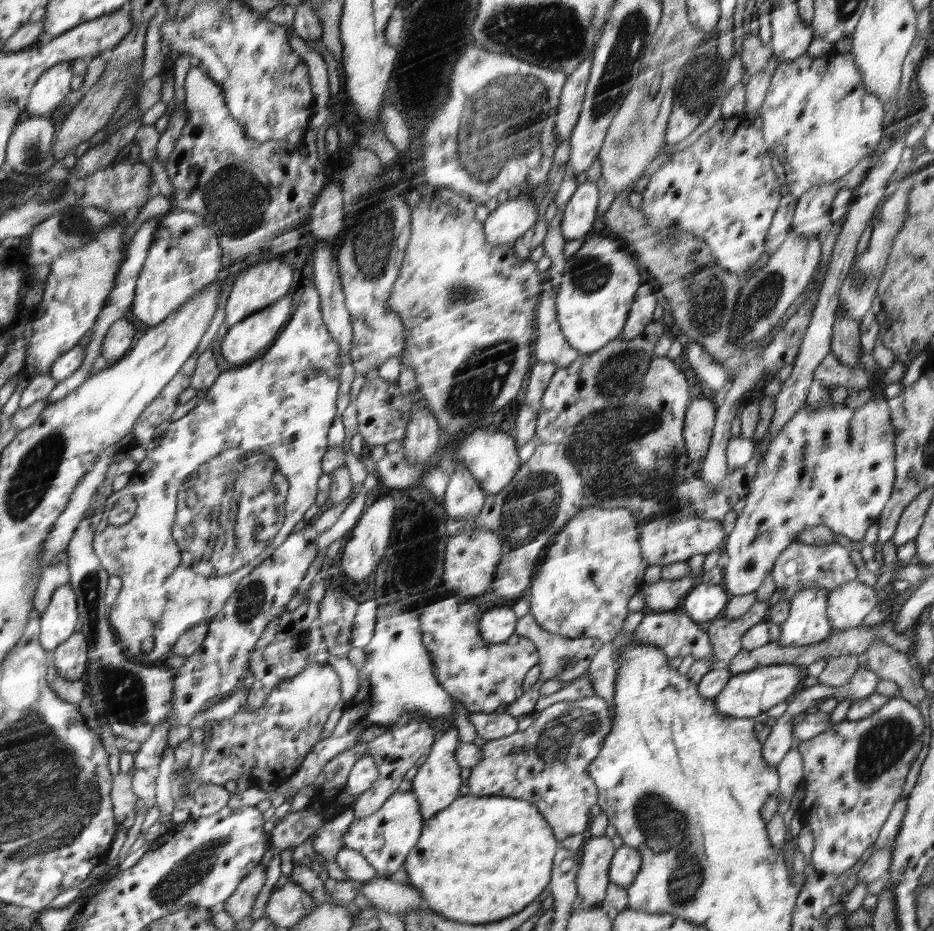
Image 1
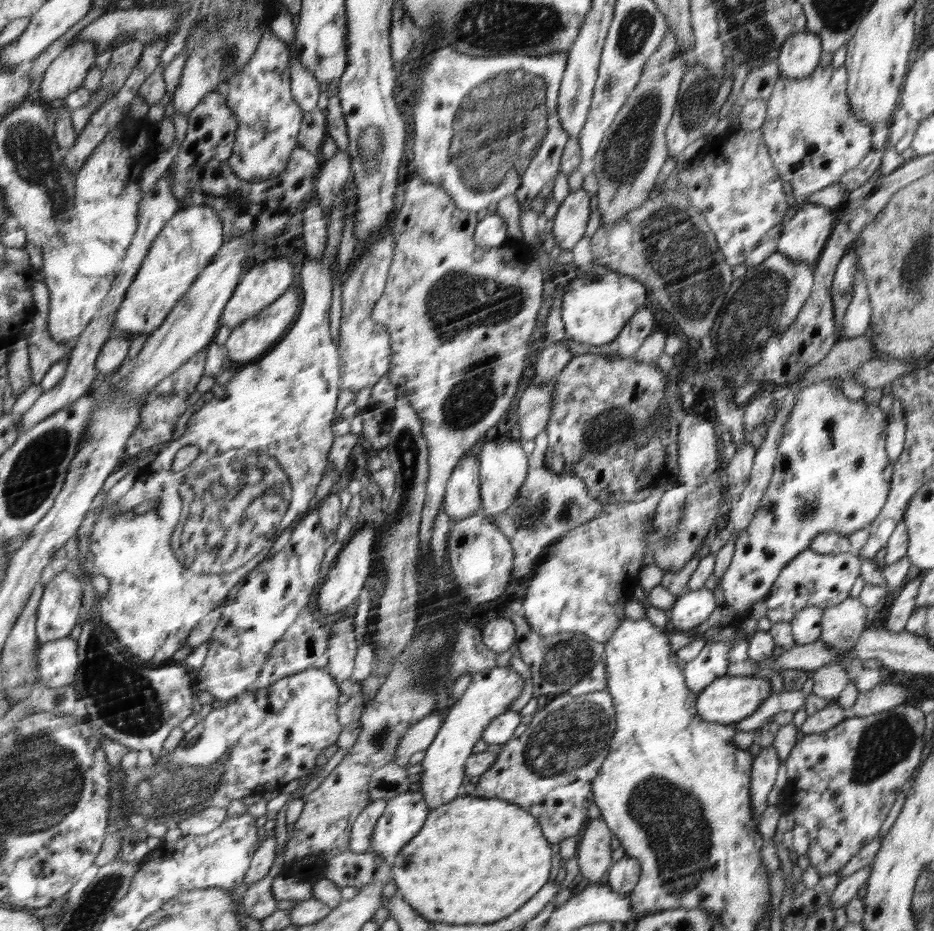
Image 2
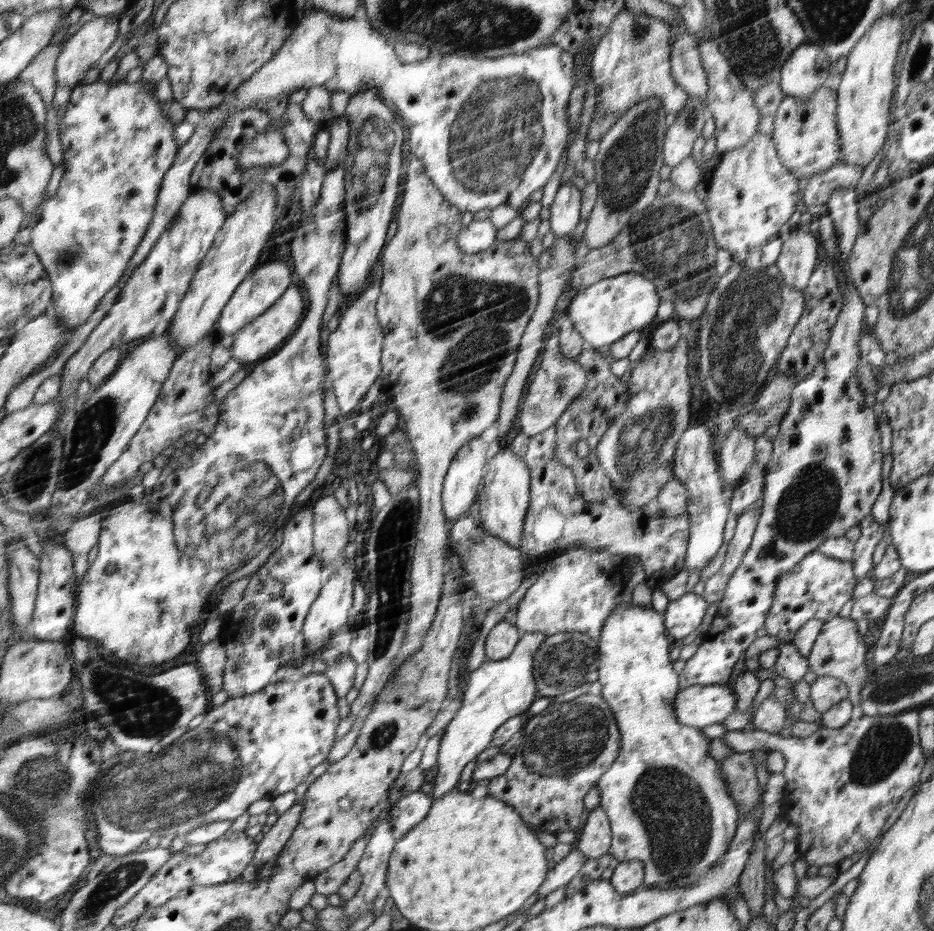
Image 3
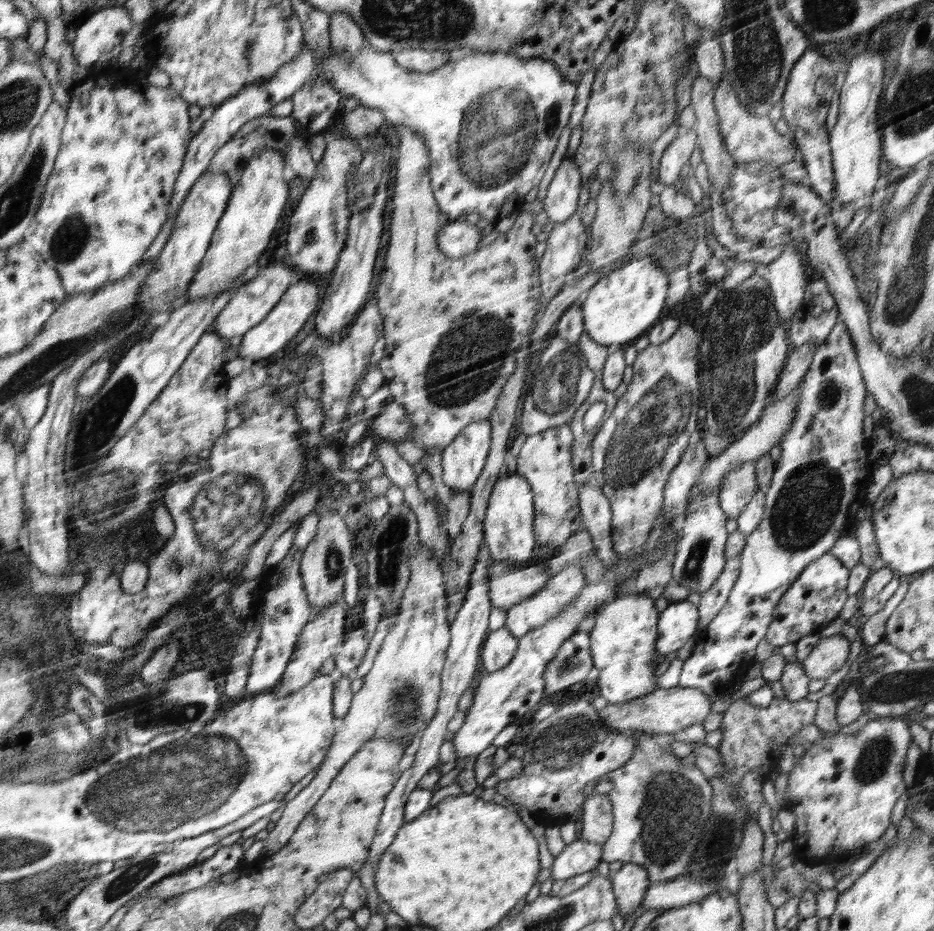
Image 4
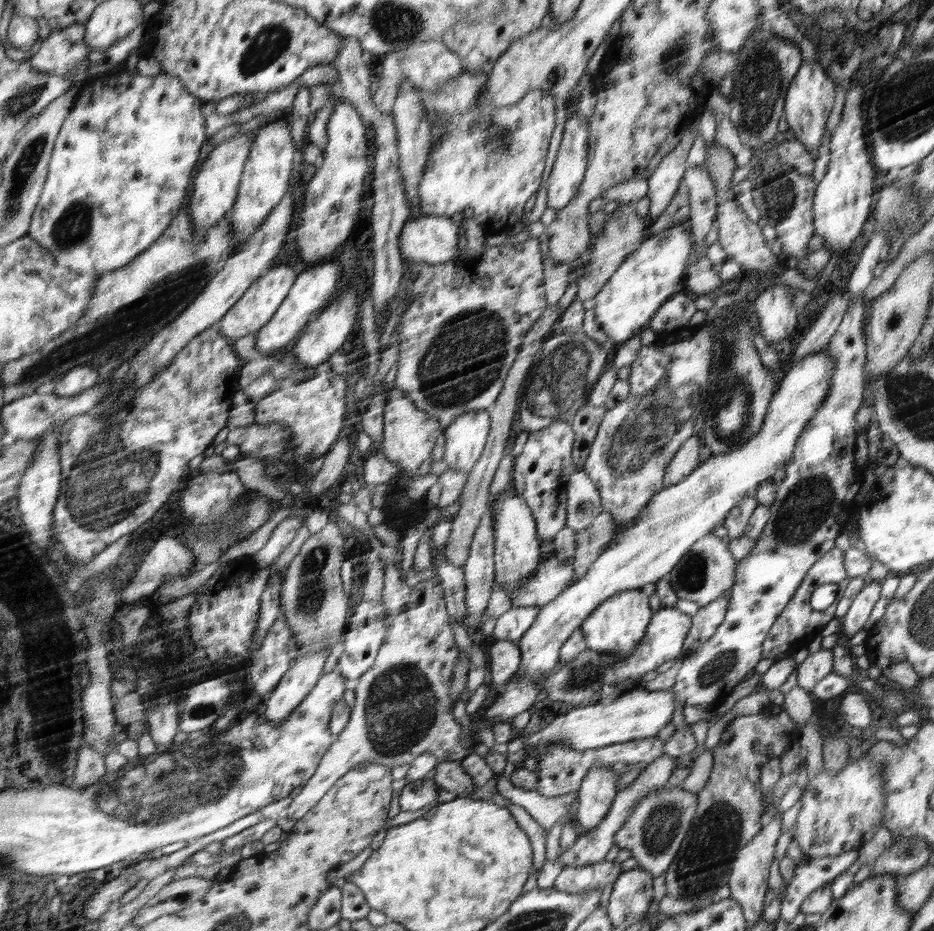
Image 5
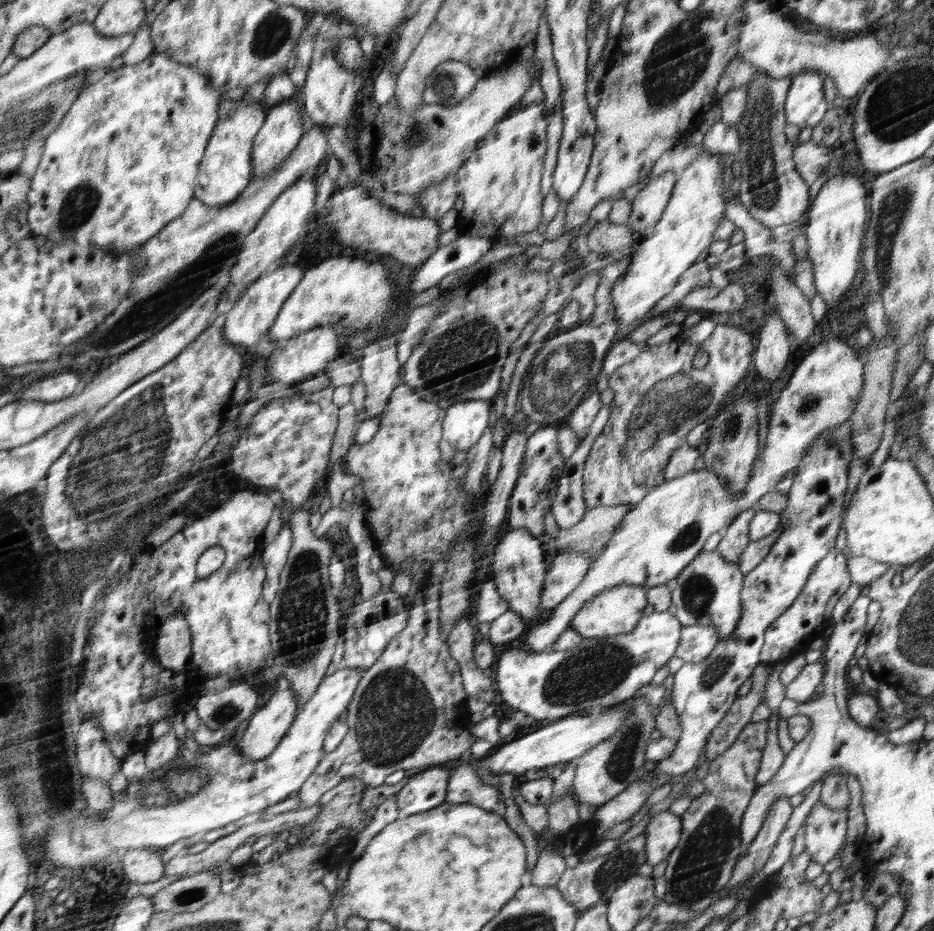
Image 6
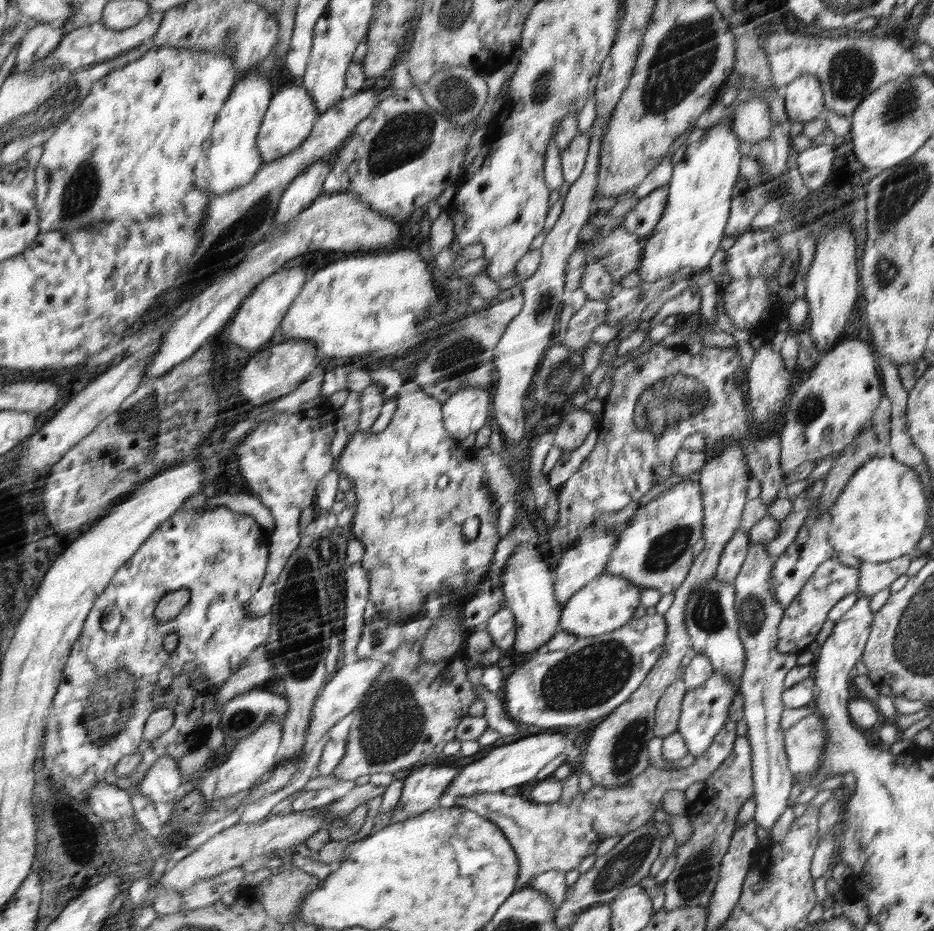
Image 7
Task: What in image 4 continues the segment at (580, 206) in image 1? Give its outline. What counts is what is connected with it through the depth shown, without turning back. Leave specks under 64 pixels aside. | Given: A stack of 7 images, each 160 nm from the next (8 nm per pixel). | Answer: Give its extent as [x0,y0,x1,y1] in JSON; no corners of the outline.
[543,157,582,223]

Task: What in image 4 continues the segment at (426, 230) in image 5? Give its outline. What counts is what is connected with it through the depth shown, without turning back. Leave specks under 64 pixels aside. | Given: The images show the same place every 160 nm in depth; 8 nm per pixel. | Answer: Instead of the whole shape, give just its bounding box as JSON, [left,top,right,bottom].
[438,221,483,258]

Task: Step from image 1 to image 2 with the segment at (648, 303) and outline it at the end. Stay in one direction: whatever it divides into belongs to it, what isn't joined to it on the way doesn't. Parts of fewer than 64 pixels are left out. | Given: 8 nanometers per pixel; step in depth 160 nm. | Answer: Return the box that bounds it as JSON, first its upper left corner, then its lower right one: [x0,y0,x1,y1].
[615,306,655,356]

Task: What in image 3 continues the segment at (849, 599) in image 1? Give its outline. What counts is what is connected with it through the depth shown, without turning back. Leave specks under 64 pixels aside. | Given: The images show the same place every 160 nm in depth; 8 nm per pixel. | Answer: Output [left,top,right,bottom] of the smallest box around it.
[807,615,868,720]

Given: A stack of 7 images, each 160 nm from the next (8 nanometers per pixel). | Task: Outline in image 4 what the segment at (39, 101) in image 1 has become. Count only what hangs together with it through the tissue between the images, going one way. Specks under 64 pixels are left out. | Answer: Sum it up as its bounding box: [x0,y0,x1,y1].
[71,6,132,64]

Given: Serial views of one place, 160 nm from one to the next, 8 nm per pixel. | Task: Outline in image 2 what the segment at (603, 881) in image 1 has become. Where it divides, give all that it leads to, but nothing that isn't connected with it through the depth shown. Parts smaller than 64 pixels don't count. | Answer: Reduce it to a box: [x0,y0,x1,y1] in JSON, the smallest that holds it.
[577,818,612,883]

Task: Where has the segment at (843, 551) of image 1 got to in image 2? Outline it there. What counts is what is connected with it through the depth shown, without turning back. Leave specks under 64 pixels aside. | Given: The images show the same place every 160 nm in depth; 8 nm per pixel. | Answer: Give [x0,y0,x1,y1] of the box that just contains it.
[765,548,861,622]

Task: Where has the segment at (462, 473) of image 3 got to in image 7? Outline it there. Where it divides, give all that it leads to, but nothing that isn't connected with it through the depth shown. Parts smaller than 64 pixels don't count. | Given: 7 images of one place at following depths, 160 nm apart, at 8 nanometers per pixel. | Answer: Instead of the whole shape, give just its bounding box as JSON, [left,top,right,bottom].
[443,386,490,441]

